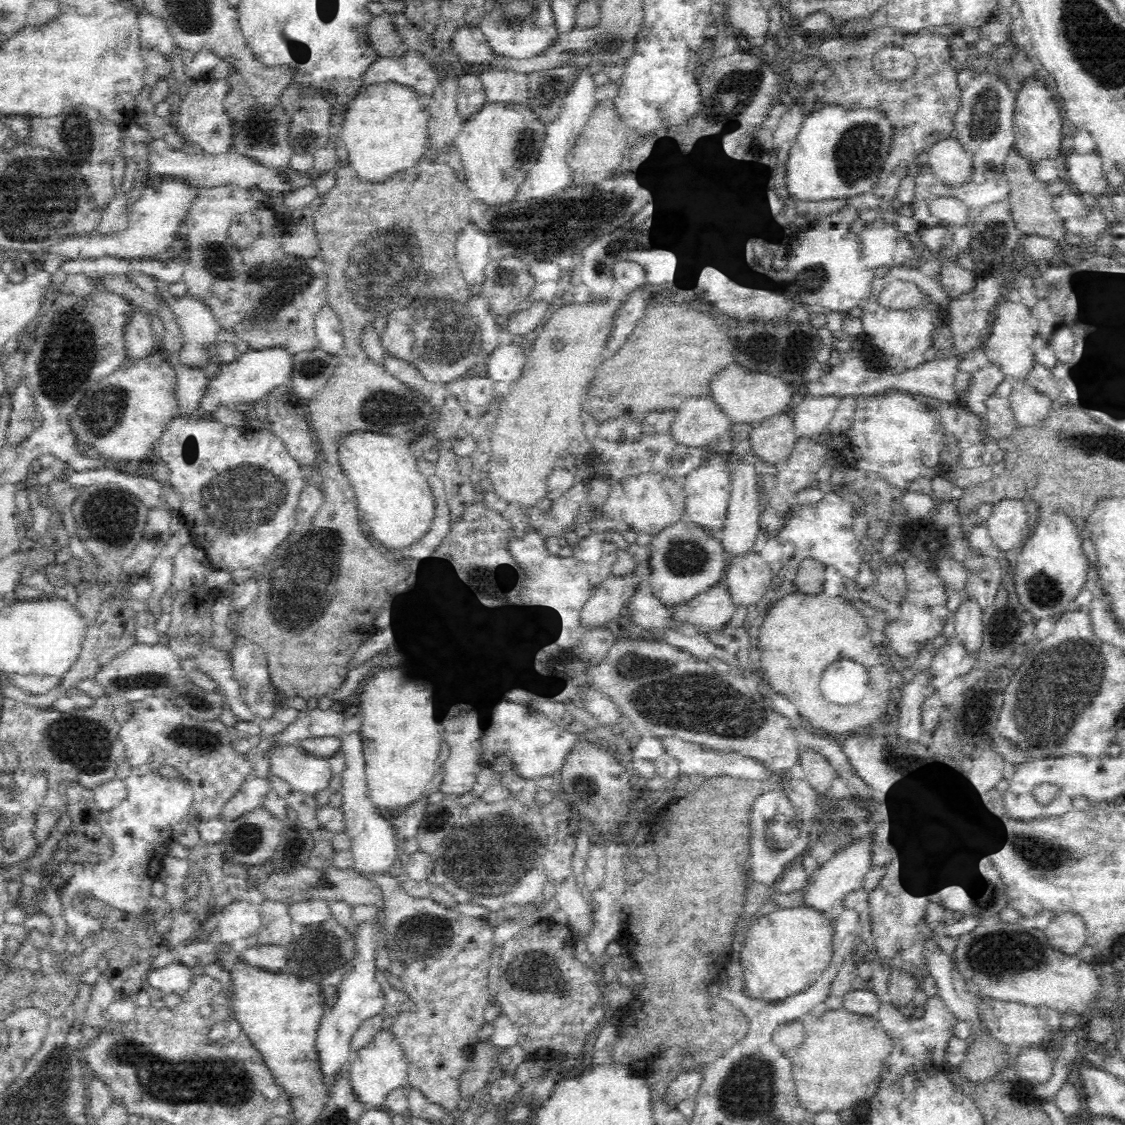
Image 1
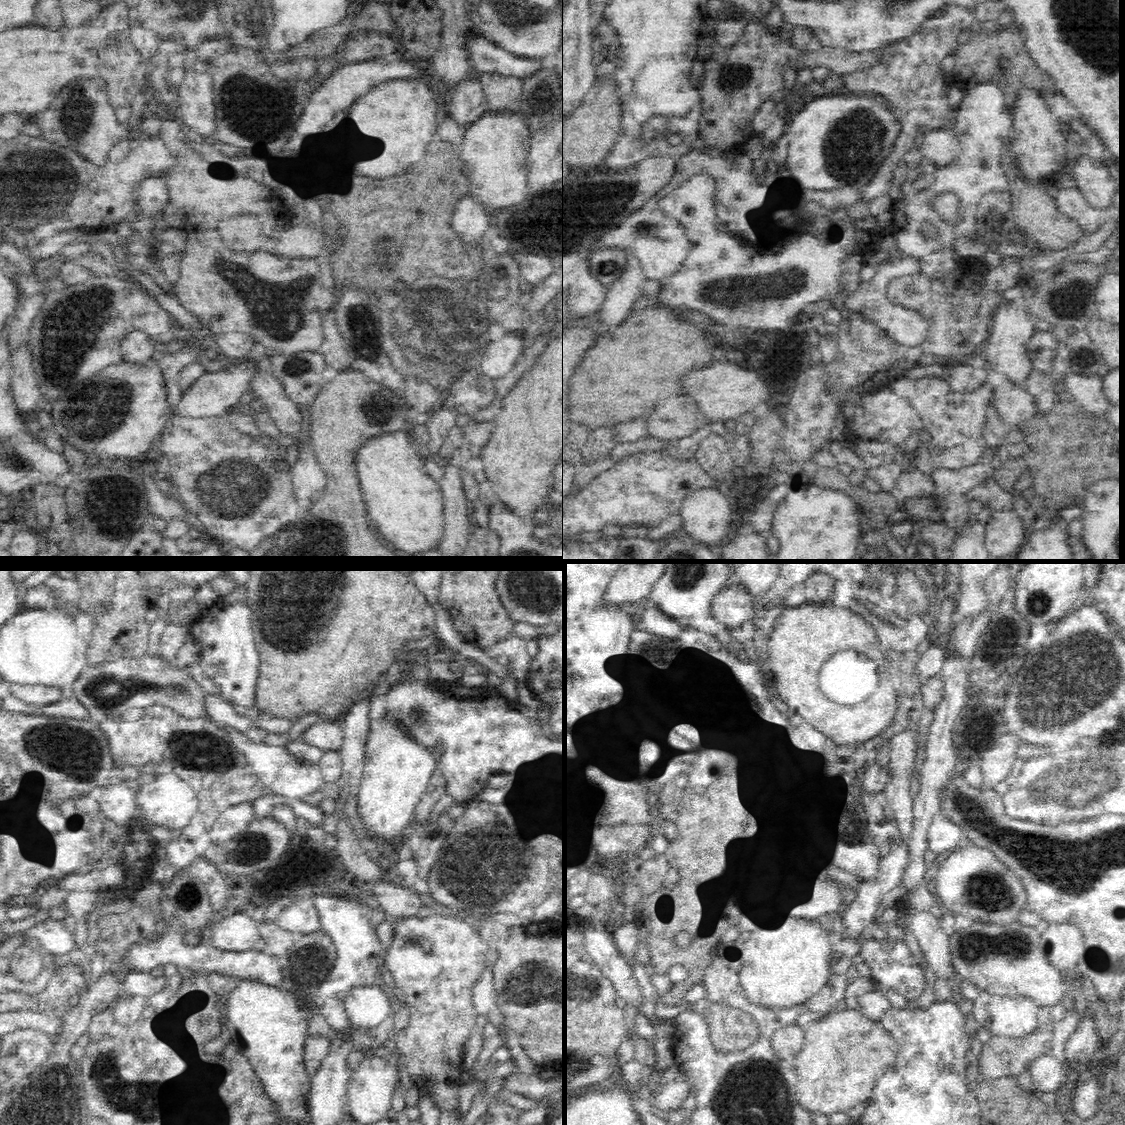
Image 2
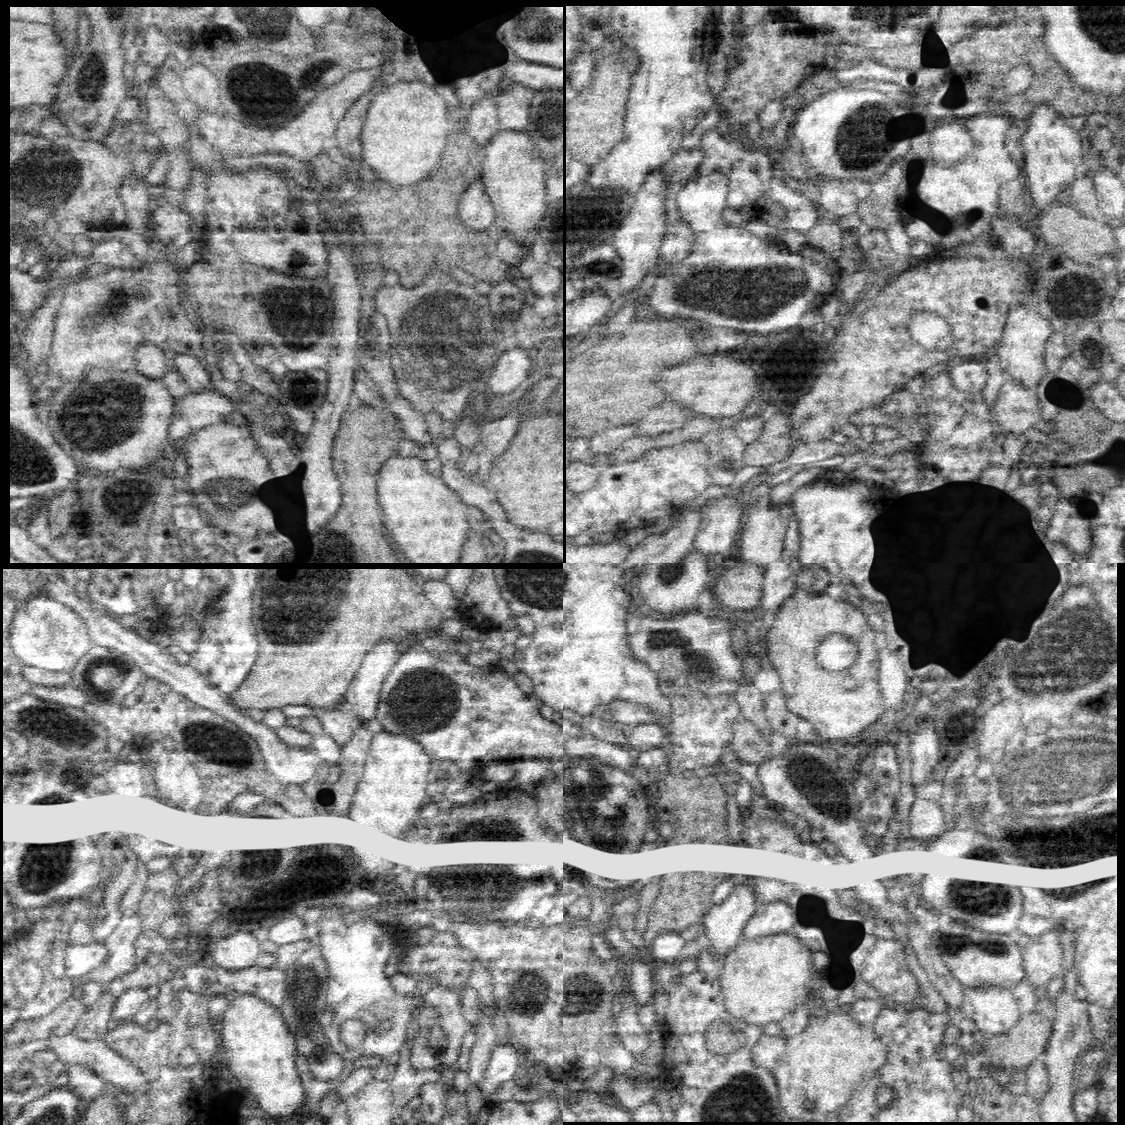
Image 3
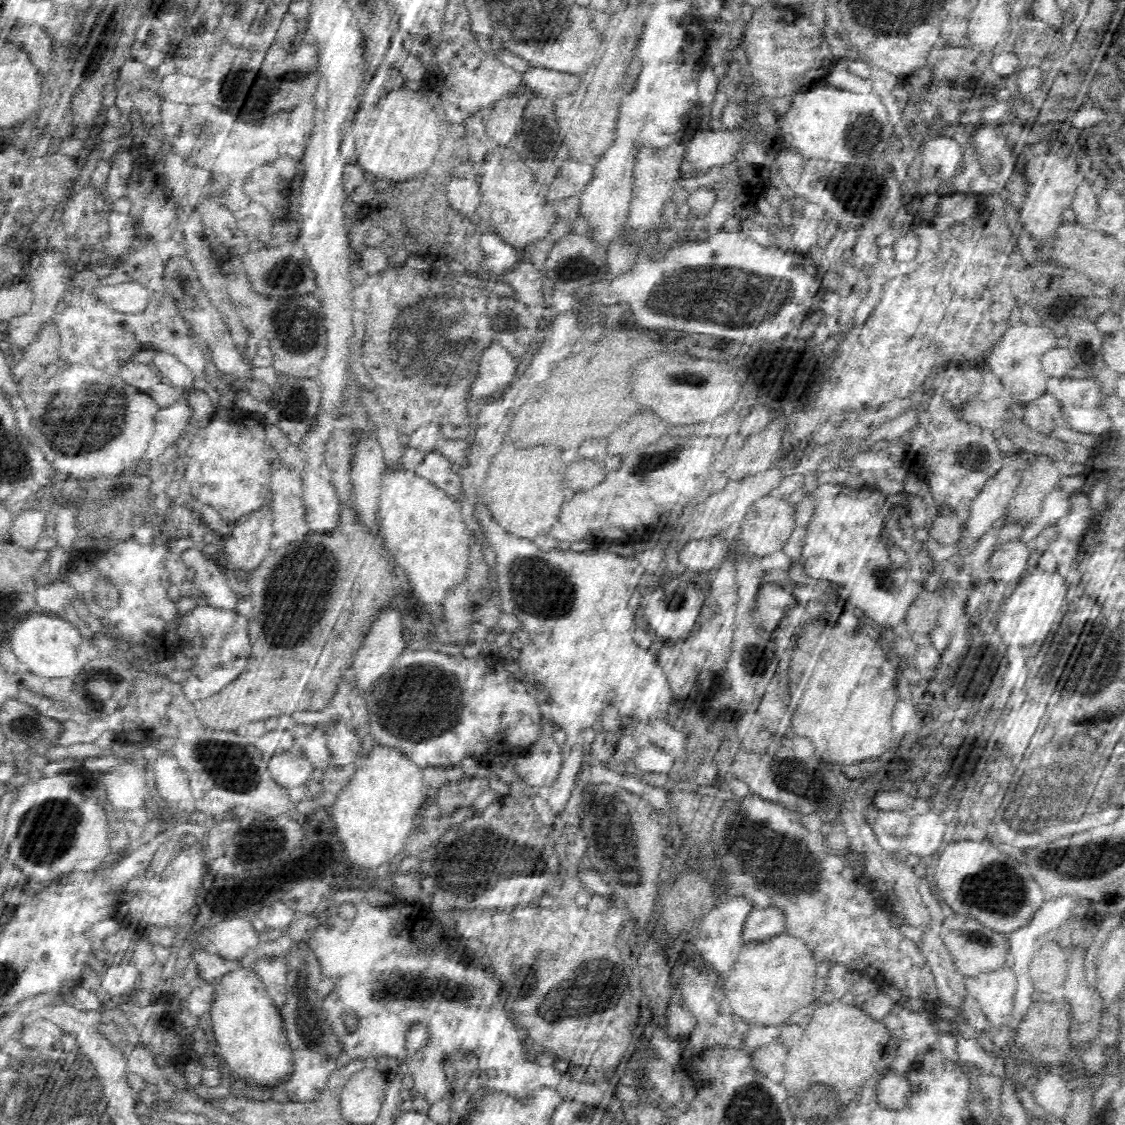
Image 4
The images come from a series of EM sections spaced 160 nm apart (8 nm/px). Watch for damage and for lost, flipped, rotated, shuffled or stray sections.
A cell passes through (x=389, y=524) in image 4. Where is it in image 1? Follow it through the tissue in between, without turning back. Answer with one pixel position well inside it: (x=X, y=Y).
(x=393, y=497)

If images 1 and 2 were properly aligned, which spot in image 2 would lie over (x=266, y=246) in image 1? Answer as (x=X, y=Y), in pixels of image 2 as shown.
(x=265, y=239)

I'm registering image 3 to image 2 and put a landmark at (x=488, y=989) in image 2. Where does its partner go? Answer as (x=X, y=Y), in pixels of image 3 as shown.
(x=491, y=996)

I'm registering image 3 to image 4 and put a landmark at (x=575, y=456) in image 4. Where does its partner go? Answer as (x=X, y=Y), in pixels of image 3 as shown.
(x=578, y=454)

